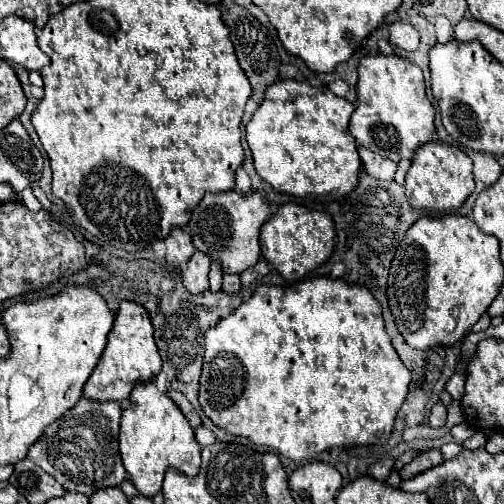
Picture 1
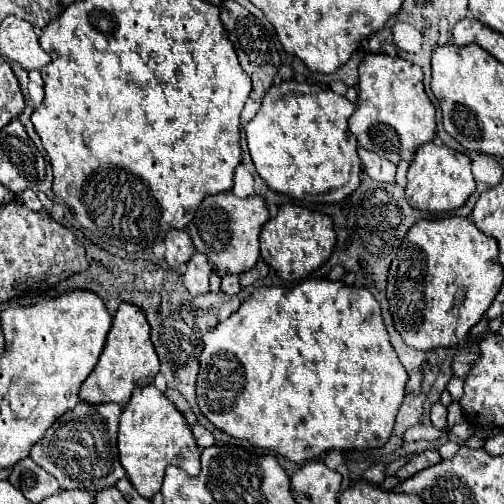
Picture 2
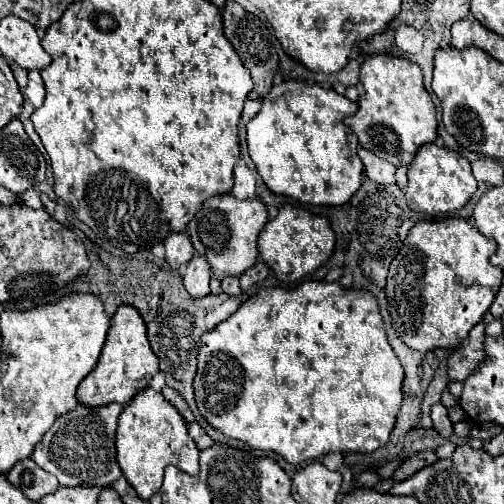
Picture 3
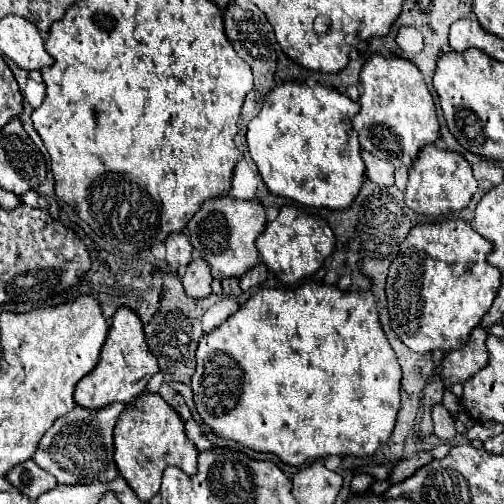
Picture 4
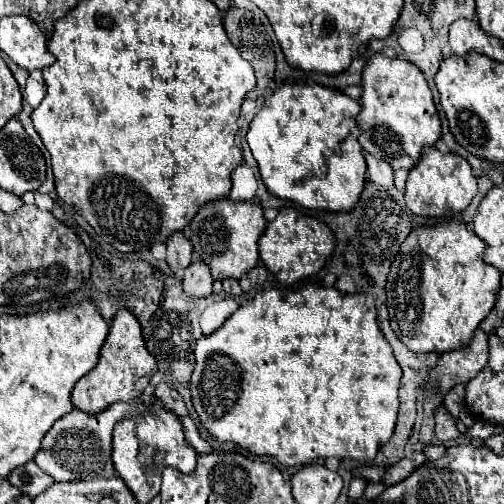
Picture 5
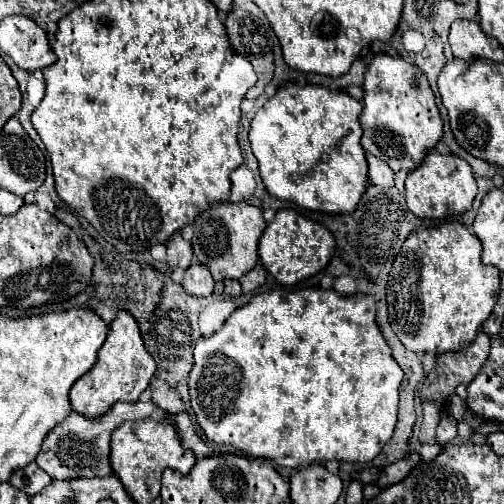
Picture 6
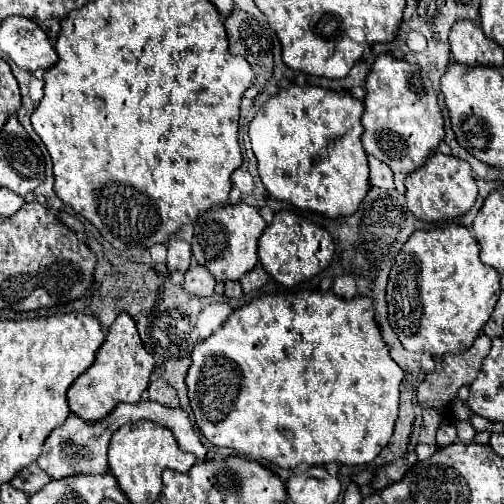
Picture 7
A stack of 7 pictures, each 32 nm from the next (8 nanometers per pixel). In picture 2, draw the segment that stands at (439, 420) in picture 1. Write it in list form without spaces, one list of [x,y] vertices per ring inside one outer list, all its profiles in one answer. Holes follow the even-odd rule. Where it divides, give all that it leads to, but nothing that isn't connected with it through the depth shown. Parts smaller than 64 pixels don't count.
[[[434,404],[430,412],[430,420],[432,420],[432,426],[446,428],[446,408],[442,404]]]

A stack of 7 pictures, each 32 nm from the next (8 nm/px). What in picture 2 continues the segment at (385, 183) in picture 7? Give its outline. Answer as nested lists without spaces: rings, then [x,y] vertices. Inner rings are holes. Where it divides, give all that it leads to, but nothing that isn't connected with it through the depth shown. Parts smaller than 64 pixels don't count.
[[[358,148],[358,156],[364,164],[364,172],[368,176],[372,176],[374,180],[380,180],[380,182],[394,182],[394,174],[396,174],[396,164],[392,164],[390,160],[386,158],[380,158],[376,156],[374,152],[366,150],[366,148]]]

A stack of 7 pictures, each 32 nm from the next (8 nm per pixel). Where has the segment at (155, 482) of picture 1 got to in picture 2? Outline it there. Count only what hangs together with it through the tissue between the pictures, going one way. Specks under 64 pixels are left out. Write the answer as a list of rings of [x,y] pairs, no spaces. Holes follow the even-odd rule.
[[[154,384],[136,388],[120,416],[118,430],[120,462],[140,496],[152,498],[162,488],[166,466],[178,466],[190,476],[200,472],[200,446],[196,444],[186,418]]]

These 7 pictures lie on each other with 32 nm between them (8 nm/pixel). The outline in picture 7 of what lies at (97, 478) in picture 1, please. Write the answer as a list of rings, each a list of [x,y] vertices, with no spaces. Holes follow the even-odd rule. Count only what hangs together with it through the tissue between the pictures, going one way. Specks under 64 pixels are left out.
[[[148,400],[148,402],[138,402],[138,404],[116,404],[116,408],[106,418],[102,418],[98,422],[86,422],[80,416],[70,414],[62,426],[58,426],[56,430],[50,432],[50,436],[44,442],[42,454],[38,456],[36,462],[50,478],[56,478],[56,480],[60,480],[64,476],[66,478],[76,476],[76,474],[104,474],[104,472],[110,472],[108,470],[108,444],[110,444],[112,432],[118,430],[126,422],[136,422],[136,420],[144,420],[144,418],[168,426],[174,432],[174,436],[178,438],[178,446],[184,452],[192,452],[198,460],[214,458],[214,450],[208,448],[206,444],[202,444],[202,440],[194,432],[194,426],[192,426],[188,414],[182,408],[170,410],[170,408],[164,408],[164,406]]]

